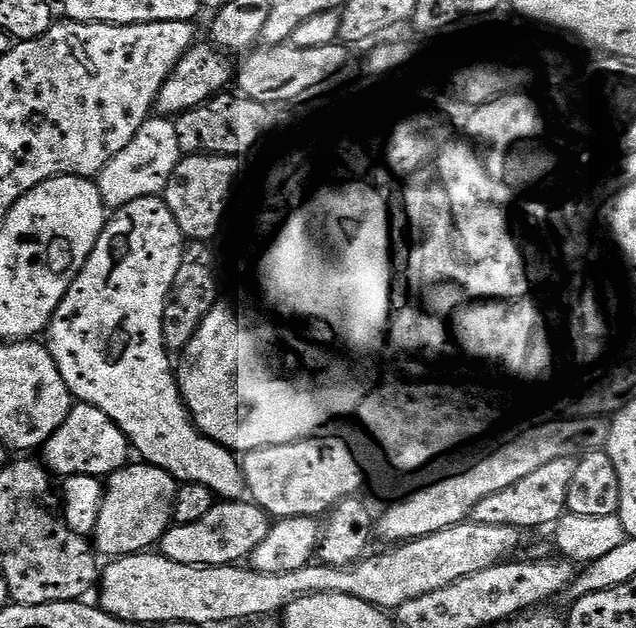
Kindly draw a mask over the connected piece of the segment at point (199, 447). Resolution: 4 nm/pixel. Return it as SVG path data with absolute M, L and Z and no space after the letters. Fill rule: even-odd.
M165 197L141 198L117 207L109 215L84 268L75 276L74 283L50 317L44 338L71 395L79 403L100 408L100 412L110 417L122 429L131 447L142 453L139 454L141 461L167 470L179 483L200 484L219 499L238 500L247 493L239 459L235 451L199 433L177 391L172 366L170 370L171 355L162 339L162 313L182 263L182 242L184 235Z

